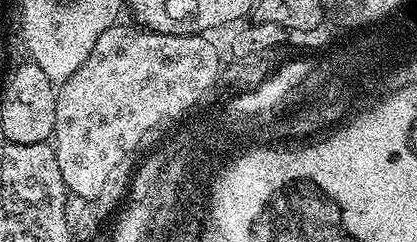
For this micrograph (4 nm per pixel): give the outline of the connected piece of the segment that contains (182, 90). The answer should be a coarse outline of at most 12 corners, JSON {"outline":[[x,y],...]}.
{"outline":[[117,24],[59,83],[58,169],[96,200],[221,77],[204,34]]}

